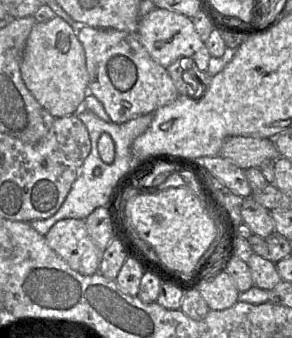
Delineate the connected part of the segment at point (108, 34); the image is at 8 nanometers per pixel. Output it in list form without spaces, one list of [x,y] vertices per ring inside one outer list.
[[[82,26],[76,36],[84,48],[86,57],[87,94],[92,94],[102,103],[111,122],[123,124],[138,116],[153,114],[158,108],[173,102],[180,95],[166,68],[153,60],[136,34],[121,30]]]

